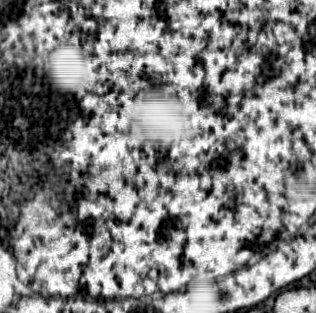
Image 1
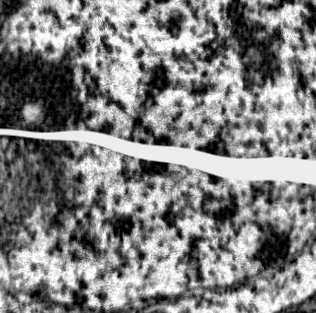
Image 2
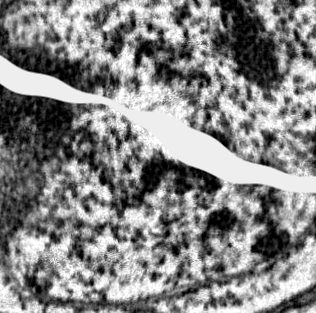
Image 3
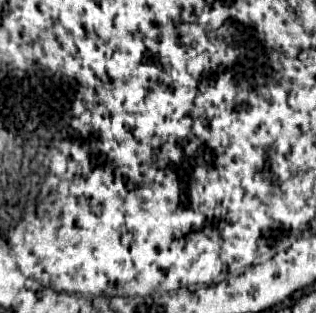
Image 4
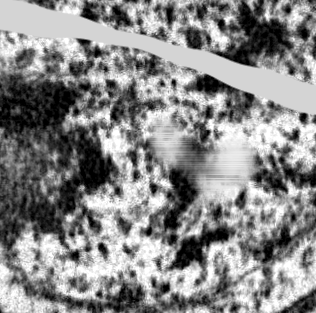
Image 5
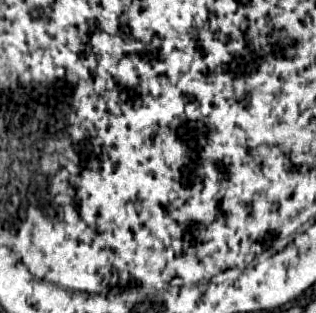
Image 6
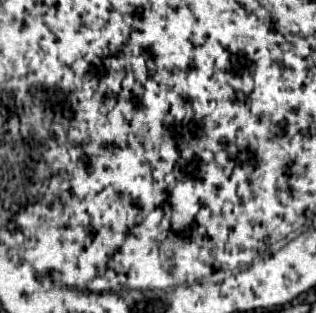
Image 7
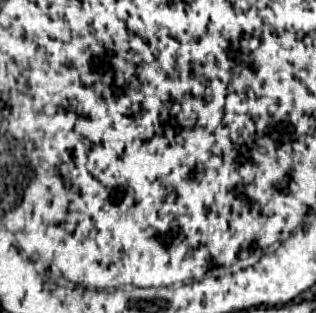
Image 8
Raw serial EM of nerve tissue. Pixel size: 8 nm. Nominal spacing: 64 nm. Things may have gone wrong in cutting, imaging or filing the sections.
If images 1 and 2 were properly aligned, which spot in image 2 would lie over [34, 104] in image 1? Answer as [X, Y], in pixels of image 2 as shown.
[38, 95]

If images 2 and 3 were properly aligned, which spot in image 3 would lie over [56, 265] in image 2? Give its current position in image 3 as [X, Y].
[55, 262]

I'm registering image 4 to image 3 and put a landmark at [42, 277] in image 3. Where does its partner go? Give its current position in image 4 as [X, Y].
[44, 269]

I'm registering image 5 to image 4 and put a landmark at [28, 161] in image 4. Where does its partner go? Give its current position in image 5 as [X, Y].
[26, 169]

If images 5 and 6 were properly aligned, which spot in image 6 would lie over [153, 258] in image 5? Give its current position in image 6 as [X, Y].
[156, 243]

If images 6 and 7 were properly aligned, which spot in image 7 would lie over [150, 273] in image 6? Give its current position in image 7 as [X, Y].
[150, 273]

